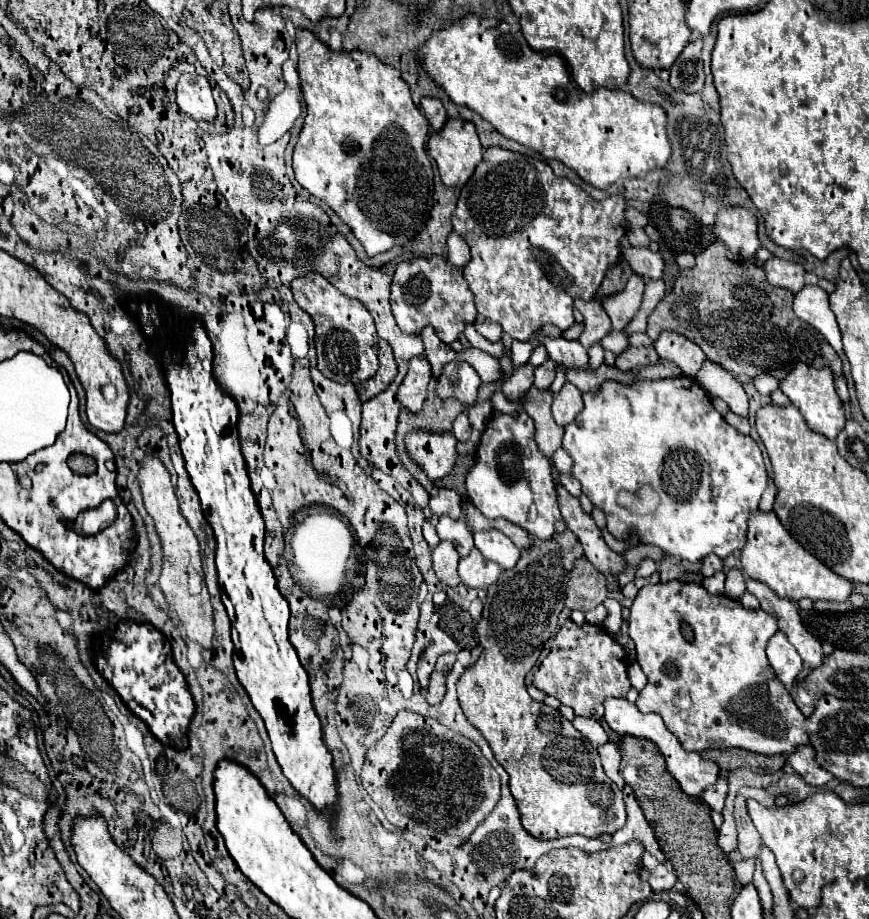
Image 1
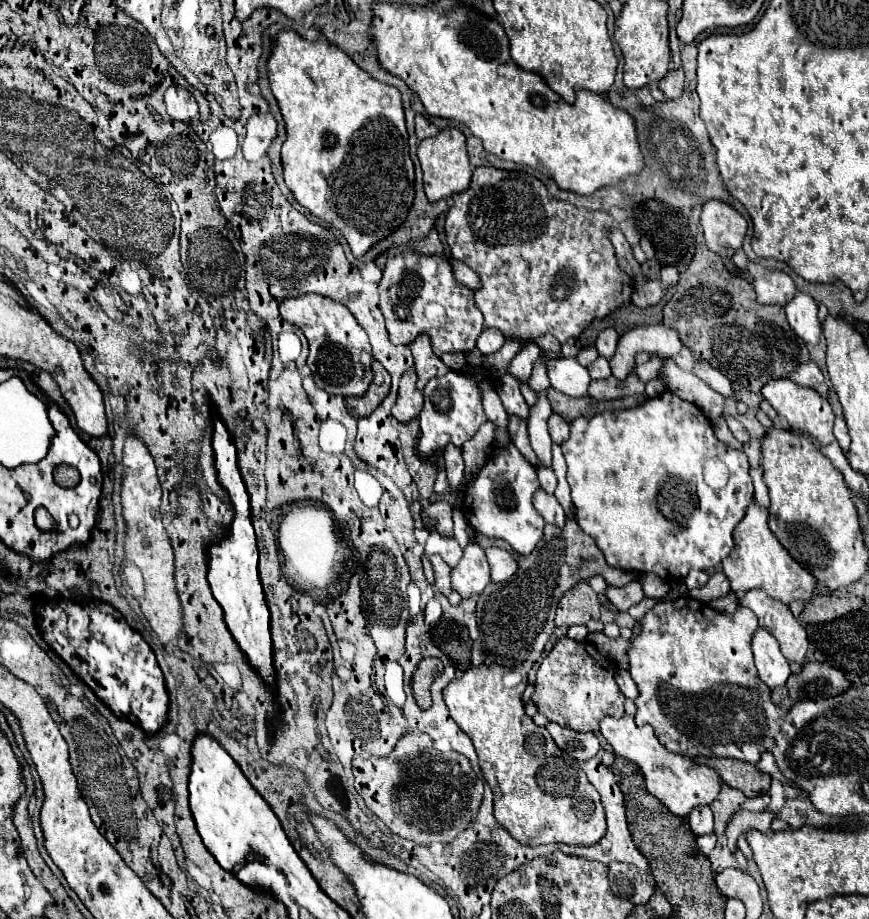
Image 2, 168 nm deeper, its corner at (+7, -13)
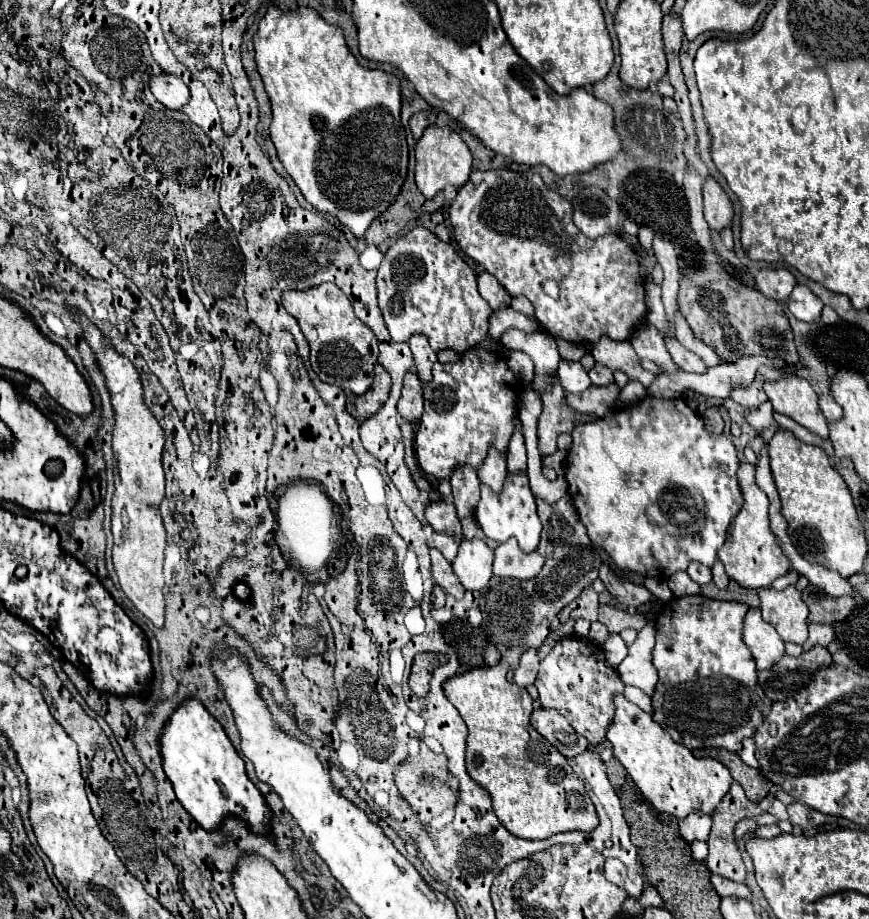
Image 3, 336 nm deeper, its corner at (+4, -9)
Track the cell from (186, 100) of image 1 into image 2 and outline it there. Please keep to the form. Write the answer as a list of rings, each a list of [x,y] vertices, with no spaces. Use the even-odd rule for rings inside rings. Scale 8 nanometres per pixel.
[[[169,86],[165,90],[165,106],[167,106],[167,114],[173,120],[189,122],[199,116],[199,106],[197,106],[193,94],[179,86]]]

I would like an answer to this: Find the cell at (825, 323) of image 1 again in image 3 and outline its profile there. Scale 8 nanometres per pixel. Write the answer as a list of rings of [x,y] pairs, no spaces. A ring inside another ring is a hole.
[[[798,284],[790,298],[788,298],[788,310],[802,322],[814,322],[820,318],[820,312],[822,312],[822,306],[820,304],[820,298],[804,284]]]

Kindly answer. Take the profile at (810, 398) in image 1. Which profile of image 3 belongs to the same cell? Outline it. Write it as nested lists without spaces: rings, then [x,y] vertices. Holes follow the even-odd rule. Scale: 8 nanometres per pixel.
[[[788,376],[784,380],[764,382],[764,390],[774,406],[774,412],[786,414],[804,428],[828,438],[828,422],[818,406],[818,394],[812,384],[798,376]]]

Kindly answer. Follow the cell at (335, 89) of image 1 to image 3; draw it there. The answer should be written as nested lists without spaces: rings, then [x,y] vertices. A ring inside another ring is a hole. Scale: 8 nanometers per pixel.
[[[270,8],[260,20],[254,50],[258,72],[272,104],[270,138],[284,170],[302,190],[308,204],[318,212],[336,216],[356,238],[362,238],[368,226],[394,204],[408,172],[406,130],[400,122],[400,80],[384,70],[362,68],[348,50],[342,30],[326,24],[310,8],[300,8],[298,12]]]

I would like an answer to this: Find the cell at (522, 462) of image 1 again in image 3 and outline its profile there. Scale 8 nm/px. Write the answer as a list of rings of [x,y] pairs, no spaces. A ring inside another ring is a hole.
[[[526,472],[508,474],[500,492],[494,492],[486,484],[482,484],[482,498],[476,508],[476,520],[482,526],[484,534],[488,538],[496,540],[498,544],[506,542],[508,538],[516,538],[522,552],[534,552],[540,542],[542,524],[540,524],[540,518],[536,512],[536,498],[528,486]]]

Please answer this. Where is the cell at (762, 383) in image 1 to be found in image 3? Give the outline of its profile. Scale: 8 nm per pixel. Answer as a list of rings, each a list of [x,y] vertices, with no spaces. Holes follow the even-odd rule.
[[[668,340],[666,342],[668,352],[672,354],[674,362],[684,370],[684,372],[694,372],[694,374],[706,374],[708,366],[702,362],[702,358],[690,350],[686,350],[678,340]]]

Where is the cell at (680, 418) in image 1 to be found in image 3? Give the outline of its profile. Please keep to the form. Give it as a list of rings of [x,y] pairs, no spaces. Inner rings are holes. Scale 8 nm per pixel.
[[[646,396],[640,404],[632,406],[632,408],[624,408],[612,414],[606,414],[604,418],[590,422],[590,424],[582,424],[580,428],[574,430],[574,440],[566,458],[566,480],[568,480],[568,492],[574,500],[574,506],[580,514],[580,520],[584,522],[584,526],[588,528],[588,536],[590,540],[604,548],[608,552],[608,556],[612,558],[612,562],[620,568],[620,570],[630,570],[630,572],[640,572],[644,576],[652,576],[652,578],[660,578],[666,580],[670,578],[674,572],[678,570],[686,570],[690,562],[698,560],[706,566],[712,566],[718,558],[718,550],[724,546],[726,536],[728,536],[728,528],[734,522],[736,514],[740,512],[742,504],[744,504],[744,496],[740,492],[740,484],[736,478],[736,472],[740,468],[740,460],[738,460],[738,450],[732,444],[732,440],[724,434],[714,436],[706,430],[706,424],[702,420],[702,416],[698,412],[694,412],[684,398],[670,398],[670,400],[660,400],[660,398],[652,398]]]

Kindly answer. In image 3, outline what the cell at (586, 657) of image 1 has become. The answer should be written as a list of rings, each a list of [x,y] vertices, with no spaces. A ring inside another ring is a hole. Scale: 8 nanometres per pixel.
[[[572,636],[562,638],[540,662],[534,686],[540,692],[542,708],[558,710],[578,734],[588,738],[590,744],[598,744],[606,738],[606,730],[616,712],[612,700],[618,692],[624,692],[620,676],[616,676],[616,670],[606,664],[602,646],[596,646],[592,640]]]

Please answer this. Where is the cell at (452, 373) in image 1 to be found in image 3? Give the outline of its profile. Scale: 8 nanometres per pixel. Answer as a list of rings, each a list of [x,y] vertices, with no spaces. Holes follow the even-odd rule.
[[[468,350],[460,362],[436,362],[432,380],[424,386],[424,414],[416,432],[416,460],[420,468],[434,478],[448,478],[456,466],[470,464],[478,468],[490,444],[506,452],[514,432],[512,418],[518,408],[518,386],[516,376],[498,352]]]

